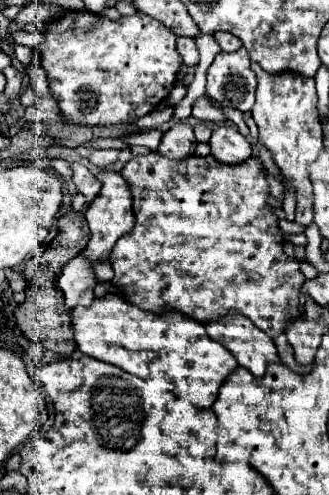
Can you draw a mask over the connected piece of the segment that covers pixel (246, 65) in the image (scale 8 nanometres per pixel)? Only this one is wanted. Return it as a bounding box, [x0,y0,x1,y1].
[206,47,256,113]

